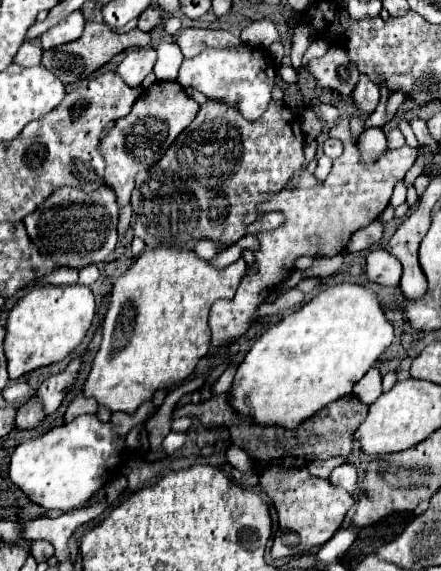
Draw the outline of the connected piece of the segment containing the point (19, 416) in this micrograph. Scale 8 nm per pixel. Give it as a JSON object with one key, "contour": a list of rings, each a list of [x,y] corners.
{"contour":[[[34,395],[28,399],[16,413],[16,429],[36,429],[46,419],[44,407],[40,405],[40,399]]]}

